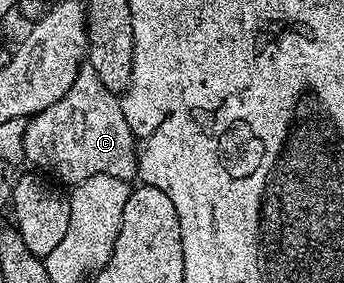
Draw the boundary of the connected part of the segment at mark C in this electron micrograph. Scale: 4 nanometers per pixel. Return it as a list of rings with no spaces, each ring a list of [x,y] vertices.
[[[87,62],[81,65],[71,90],[55,106],[47,106],[38,116],[28,117],[23,150],[25,160],[33,163],[34,169],[65,186],[76,186],[96,176],[128,181],[137,176],[137,142],[131,126],[127,126],[121,101],[103,86],[99,74]]]

